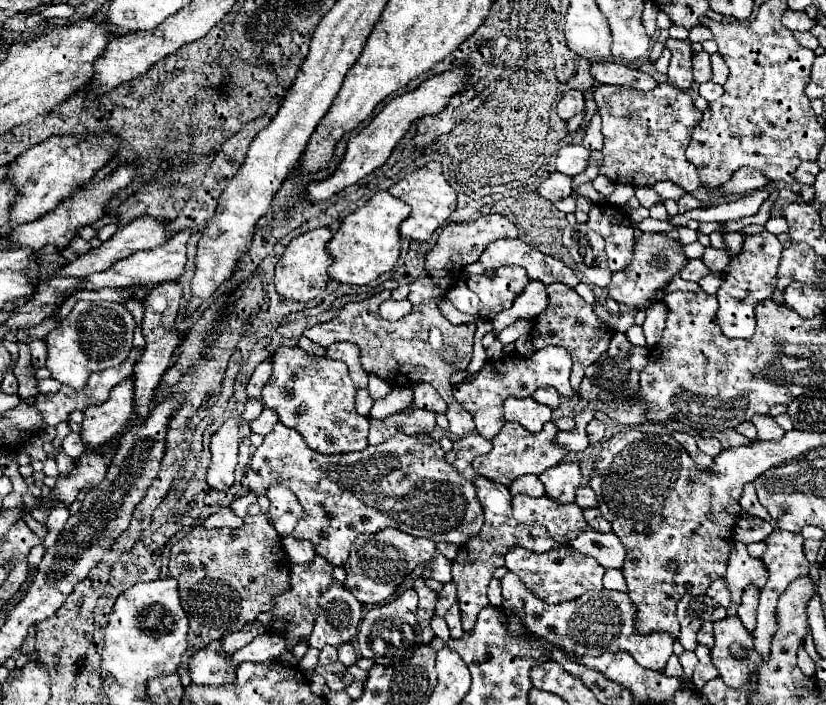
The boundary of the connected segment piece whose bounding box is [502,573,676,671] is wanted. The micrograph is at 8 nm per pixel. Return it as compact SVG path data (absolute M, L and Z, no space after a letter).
M508 573L502 579L502 607L508 611L514 611L524 621L526 629L538 637L544 637L548 643L558 645L562 649L568 649L574 655L590 655L600 657L602 653L618 653L628 651L642 667L646 669L658 669L662 671L666 667L668 657L672 655L672 647L676 637L670 633L638 633L634 625L634 617L638 609L634 609L634 603L630 601L628 593L620 591L590 591L582 597L566 603L554 603L548 605L544 601L538 601L522 581L514 573Z

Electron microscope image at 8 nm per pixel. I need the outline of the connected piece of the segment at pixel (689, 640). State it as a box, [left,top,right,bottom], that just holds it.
[678,595,726,651]

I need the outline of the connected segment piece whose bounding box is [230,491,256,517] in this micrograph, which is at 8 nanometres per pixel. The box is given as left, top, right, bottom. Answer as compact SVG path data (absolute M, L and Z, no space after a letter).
M249 491L248 495L234 499L234 503L230 505L230 509L232 509L232 513L236 513L238 517L246 517L246 509L248 509L248 505L252 505L252 503L256 503L256 493Z

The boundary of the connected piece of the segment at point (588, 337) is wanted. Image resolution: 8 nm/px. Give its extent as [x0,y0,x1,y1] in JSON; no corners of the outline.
[530,283,614,391]

